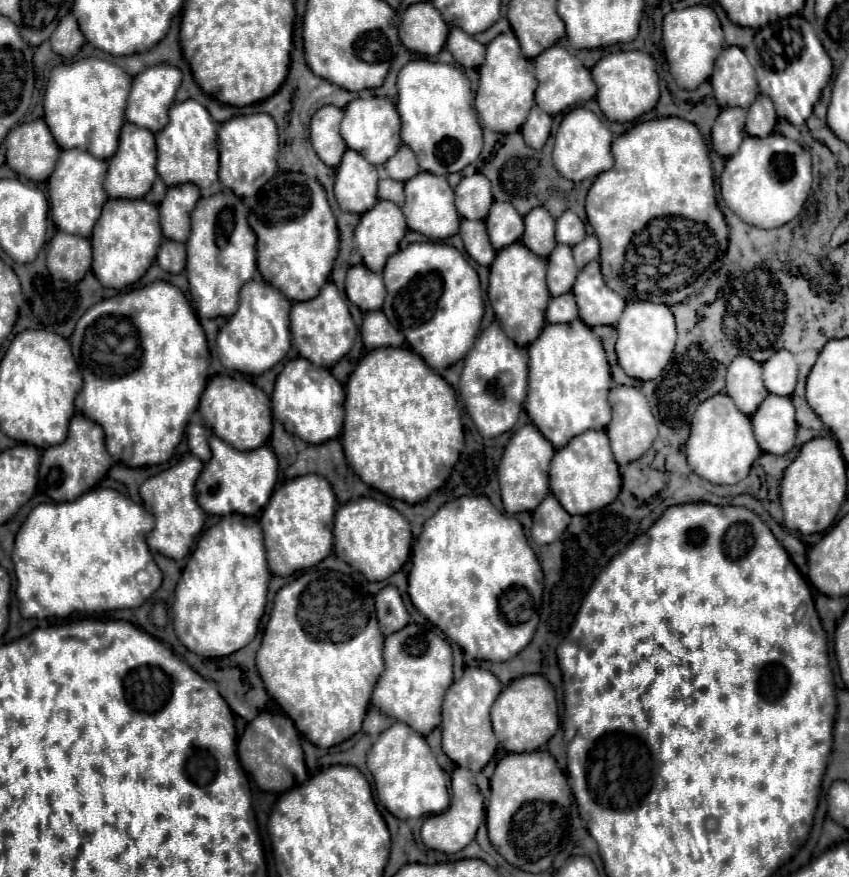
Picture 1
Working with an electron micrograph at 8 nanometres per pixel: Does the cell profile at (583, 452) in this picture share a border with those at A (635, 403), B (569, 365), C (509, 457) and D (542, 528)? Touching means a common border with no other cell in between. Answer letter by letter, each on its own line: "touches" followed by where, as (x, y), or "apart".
A: touches (610, 448)
B: touches (580, 434)
C: touches (548, 472)
D: touches (561, 504)

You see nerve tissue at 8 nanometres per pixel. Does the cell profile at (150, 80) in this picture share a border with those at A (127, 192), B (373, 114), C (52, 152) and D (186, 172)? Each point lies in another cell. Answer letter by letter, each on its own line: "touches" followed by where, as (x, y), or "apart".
A: touches (141, 126)
B: apart
C: apart
D: touches (168, 118)

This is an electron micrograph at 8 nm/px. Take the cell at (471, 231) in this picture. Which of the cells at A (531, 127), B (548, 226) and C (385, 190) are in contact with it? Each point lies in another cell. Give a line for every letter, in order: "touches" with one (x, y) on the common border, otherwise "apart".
A: apart
B: apart
C: apart

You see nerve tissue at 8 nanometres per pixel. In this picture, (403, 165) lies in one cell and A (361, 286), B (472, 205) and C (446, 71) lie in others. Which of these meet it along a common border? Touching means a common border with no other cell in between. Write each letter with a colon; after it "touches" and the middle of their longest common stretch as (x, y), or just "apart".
A: apart
B: apart
C: touches (414, 154)

